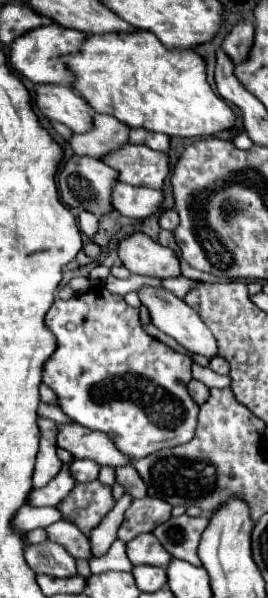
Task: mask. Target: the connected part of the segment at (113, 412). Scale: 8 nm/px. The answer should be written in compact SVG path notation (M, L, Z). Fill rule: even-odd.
M94 286L82 296L54 300L46 314L46 326L54 332L58 348L44 366L42 382L56 392L62 412L72 422L108 434L116 448L132 460L140 460L166 446L186 444L194 438L198 404L186 388L192 380L192 360L148 336L140 326L138 310L128 306L122 296L108 292L104 286Z

